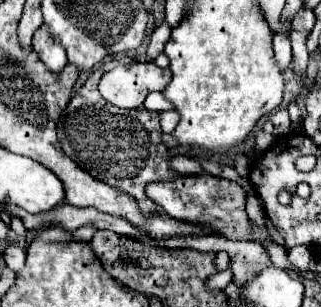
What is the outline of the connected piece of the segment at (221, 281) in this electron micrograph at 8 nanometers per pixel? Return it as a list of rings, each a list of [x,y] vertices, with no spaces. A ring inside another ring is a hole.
[[[229,266],[226,271],[220,271],[220,273],[214,273],[210,279],[208,279],[208,287],[212,287],[212,289],[224,289],[228,283],[230,283],[230,279],[234,277],[231,266]]]

